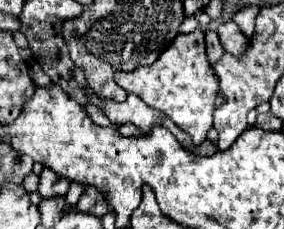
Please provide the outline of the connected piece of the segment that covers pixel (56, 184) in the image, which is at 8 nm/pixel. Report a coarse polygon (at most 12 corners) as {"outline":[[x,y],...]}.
{"outline":[[42,170],[38,192],[44,198],[64,196],[68,178]]}

